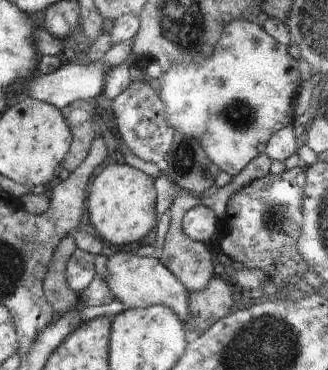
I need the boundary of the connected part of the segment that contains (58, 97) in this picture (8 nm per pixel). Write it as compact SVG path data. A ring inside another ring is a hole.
M131 42L112 43L104 57L94 62L70 63L64 61L62 66L52 74L42 74L27 82L26 85L17 86L18 97L33 97L38 100L53 104L56 108L66 108L77 100L88 100L96 98L103 93L104 78L106 71L116 64L128 62L131 53Z

